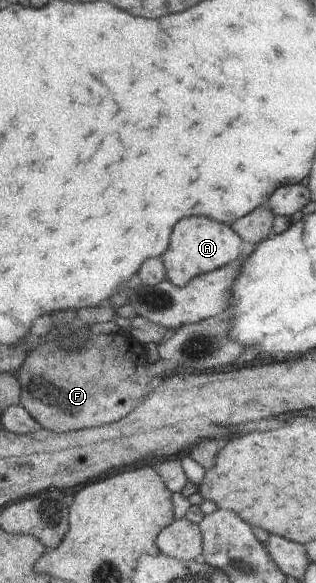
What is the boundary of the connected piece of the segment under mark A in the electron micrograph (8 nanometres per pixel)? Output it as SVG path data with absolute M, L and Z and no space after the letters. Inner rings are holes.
M193 216L181 219L181 223L177 223L169 249L161 258L168 273L168 280L177 287L185 287L198 275L221 269L241 258L241 245L243 245L241 236L237 235L229 224L207 216Z

